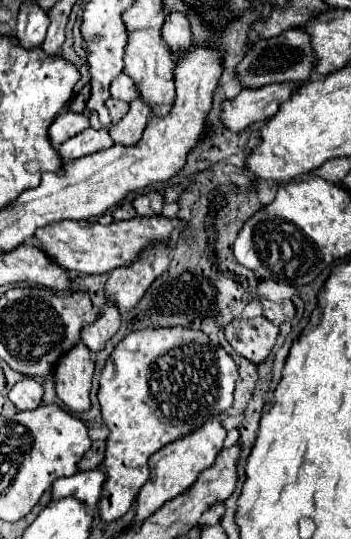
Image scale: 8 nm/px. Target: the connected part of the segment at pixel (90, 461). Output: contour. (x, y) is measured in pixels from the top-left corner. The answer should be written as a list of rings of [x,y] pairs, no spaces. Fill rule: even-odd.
[[[92,442],[92,448],[84,454],[84,458],[78,462],[78,470],[96,470],[102,460],[104,460],[104,450],[106,450],[106,442]]]

